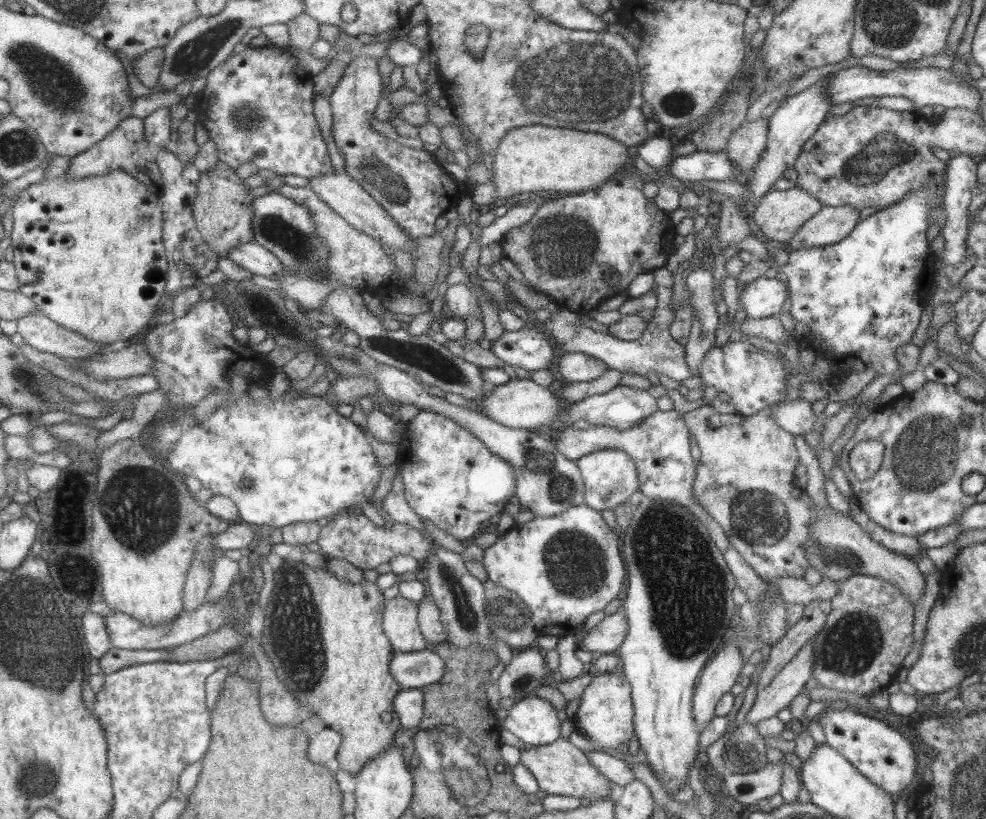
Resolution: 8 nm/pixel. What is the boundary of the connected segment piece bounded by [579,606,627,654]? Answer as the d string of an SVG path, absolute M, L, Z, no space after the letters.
M619 606L614 614L605 616L596 627L586 631L579 639L583 649L589 653L615 653L627 635L627 622L623 607Z

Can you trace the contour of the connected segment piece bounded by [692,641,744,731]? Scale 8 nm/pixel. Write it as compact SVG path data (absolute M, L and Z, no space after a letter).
M729 641L704 665L692 696L692 715L698 731L714 715L717 700L736 684L736 678L743 666L744 662L739 648Z

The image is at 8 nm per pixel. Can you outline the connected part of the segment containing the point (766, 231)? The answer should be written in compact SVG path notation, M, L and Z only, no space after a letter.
M794 187L789 190L772 189L757 202L750 213L763 236L779 245L787 243L795 231L821 208L821 203L809 193Z

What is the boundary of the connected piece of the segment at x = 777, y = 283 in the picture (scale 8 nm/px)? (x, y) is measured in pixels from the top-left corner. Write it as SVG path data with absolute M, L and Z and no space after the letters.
M760 277L747 283L738 294L738 306L741 306L746 318L767 318L779 316L787 305L786 282L778 278Z

